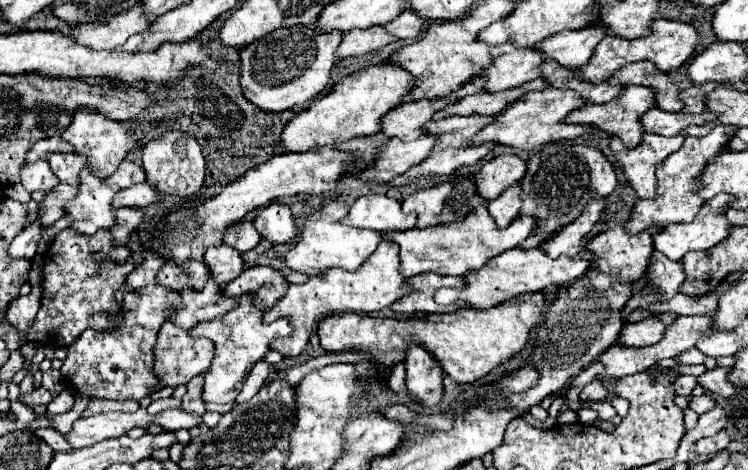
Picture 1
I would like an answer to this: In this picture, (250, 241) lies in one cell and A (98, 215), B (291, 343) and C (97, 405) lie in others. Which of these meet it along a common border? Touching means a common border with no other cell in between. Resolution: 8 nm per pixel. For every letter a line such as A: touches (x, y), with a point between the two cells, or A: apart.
A: apart
B: apart
C: apart

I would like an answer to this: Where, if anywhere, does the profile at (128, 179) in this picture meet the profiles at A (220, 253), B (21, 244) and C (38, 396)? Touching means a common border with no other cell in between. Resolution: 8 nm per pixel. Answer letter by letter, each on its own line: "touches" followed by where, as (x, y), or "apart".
A: apart
B: apart
C: apart

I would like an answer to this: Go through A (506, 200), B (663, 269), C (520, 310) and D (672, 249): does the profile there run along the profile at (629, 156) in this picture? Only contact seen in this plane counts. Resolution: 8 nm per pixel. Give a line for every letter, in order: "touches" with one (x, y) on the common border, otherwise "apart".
A: apart
B: apart
C: apart
D: apart

